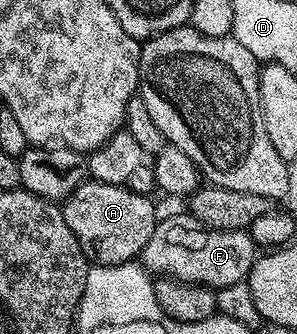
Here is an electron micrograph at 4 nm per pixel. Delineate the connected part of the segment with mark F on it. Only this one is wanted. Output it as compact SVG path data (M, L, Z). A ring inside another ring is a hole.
M183 213L183 215L170 215L167 219L166 216L159 218L152 237L148 237L148 245L144 245L140 263L154 277L169 277L185 283L198 283L202 287L219 289L243 282L254 268L255 258L256 248L249 230L217 231L203 225L193 215Z

